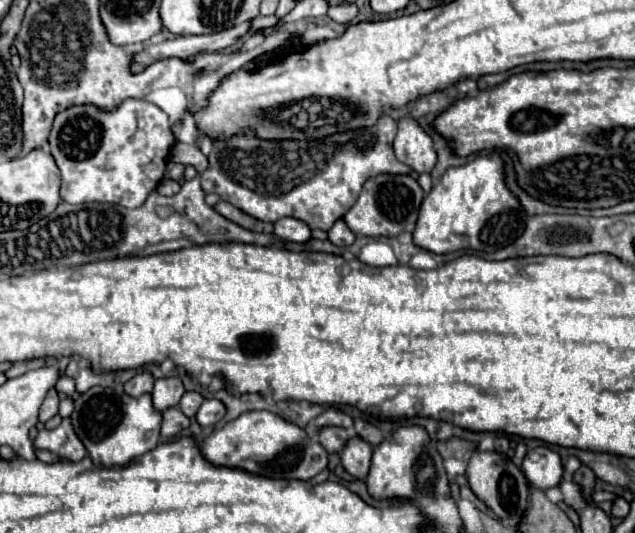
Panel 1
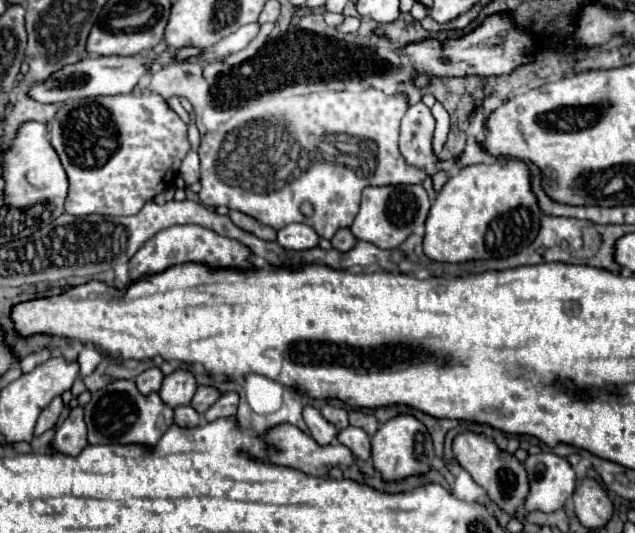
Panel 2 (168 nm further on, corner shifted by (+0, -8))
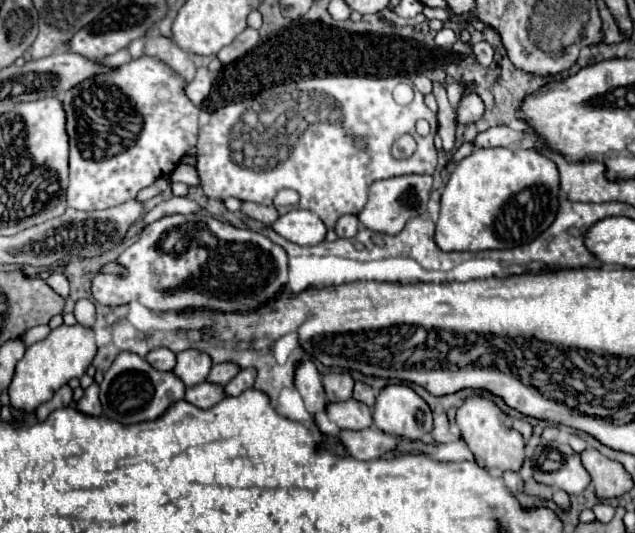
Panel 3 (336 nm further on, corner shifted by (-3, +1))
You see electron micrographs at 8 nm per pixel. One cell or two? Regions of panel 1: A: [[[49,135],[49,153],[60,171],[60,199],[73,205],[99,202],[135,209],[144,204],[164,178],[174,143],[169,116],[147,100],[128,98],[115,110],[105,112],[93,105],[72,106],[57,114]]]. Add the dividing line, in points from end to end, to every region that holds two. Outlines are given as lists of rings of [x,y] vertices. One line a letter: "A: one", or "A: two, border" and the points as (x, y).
A: one

